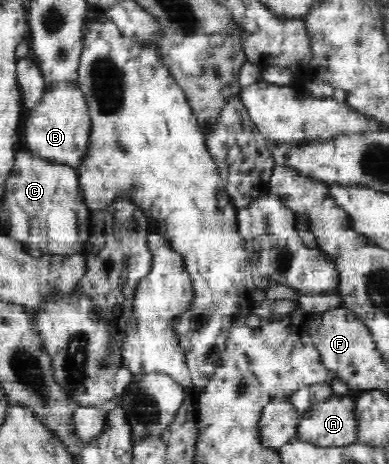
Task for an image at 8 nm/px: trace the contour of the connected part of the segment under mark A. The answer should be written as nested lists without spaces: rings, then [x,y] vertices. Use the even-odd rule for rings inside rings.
[[[331,396],[299,413],[295,437],[320,447],[348,445],[355,441],[353,399]]]

